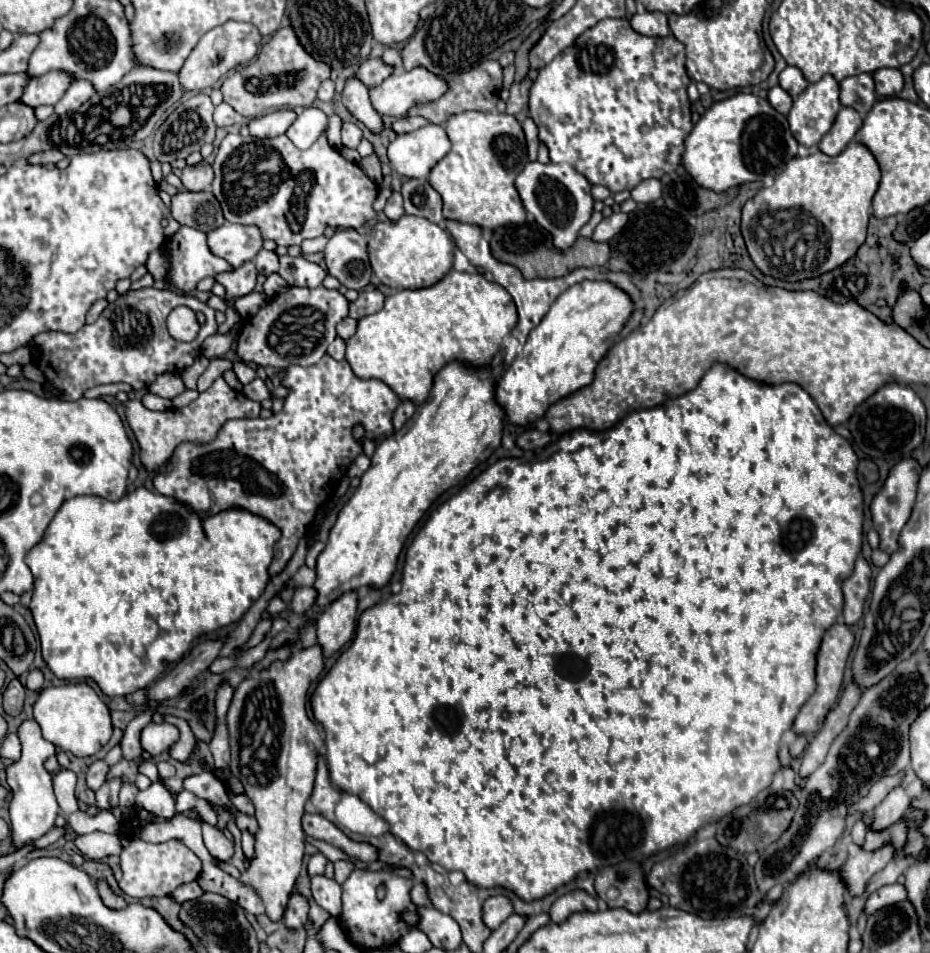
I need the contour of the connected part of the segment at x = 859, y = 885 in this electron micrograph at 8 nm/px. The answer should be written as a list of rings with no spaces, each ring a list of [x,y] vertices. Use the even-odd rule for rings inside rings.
[[[849,844],[849,856],[845,860],[845,864],[841,866],[843,872],[843,880],[849,888],[849,896],[857,898],[865,894],[865,888],[869,884],[869,880],[883,870],[893,858],[893,848],[885,846],[877,852],[867,852],[857,844]]]

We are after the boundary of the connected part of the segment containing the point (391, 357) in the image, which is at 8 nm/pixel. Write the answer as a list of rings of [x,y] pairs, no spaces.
[[[451,270],[439,282],[429,288],[401,290],[385,298],[383,310],[359,320],[357,334],[346,341],[345,360],[359,378],[377,378],[385,382],[397,396],[413,402],[423,402],[431,390],[433,376],[451,360],[475,362],[473,366],[485,366],[499,352],[501,340],[513,330],[517,322],[517,310],[511,294],[497,282],[485,280],[483,274],[469,274]]]

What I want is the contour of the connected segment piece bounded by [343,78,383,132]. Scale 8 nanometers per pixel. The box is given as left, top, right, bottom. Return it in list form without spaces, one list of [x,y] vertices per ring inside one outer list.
[[[357,78],[347,80],[345,90],[343,90],[343,104],[347,106],[347,110],[361,120],[367,128],[371,128],[373,132],[379,132],[383,128],[381,116],[375,112],[371,98],[369,98],[369,90],[367,86],[363,86]]]

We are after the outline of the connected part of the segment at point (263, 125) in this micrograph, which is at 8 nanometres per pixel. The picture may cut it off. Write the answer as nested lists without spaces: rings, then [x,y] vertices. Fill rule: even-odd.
[[[277,110],[265,116],[259,116],[249,122],[249,132],[257,138],[271,138],[285,134],[285,130],[295,122],[297,114],[293,110]]]

